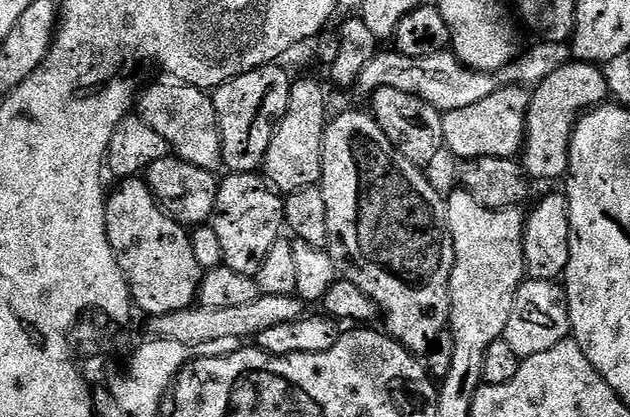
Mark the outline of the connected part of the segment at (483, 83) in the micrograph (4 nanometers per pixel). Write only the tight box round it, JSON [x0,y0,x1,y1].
[356,40,572,114]

